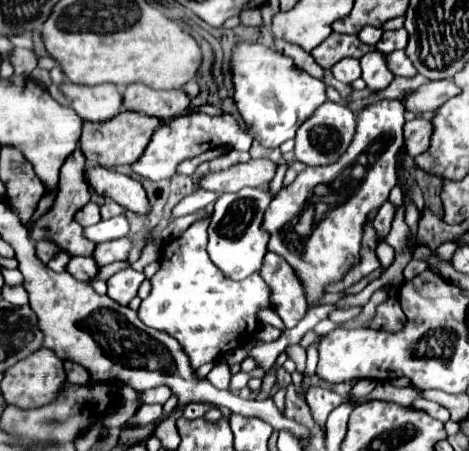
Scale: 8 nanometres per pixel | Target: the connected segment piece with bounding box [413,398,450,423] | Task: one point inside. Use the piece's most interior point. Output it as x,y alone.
435,410

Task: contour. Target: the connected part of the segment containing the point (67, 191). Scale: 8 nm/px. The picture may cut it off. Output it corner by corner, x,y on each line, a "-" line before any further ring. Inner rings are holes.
73,150
73,154
69,154
69,158
65,158
61,170
59,170
59,186
57,186
57,196
55,196
55,202
53,206
35,222
35,230
33,230
33,240
41,240
39,236
39,228
47,226
51,230
51,238
57,246
61,248
67,248
73,256
93,256
95,252
95,242
89,242
89,238
85,238
83,234
83,226
75,220
75,212
81,210
81,204
85,206
89,200
91,200
91,188
89,188
89,182
85,178
85,162
87,158
81,154
81,150

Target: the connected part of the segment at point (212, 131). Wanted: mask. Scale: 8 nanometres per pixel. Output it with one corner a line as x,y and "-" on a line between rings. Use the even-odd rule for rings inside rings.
187,112
183,116
175,116
175,118
165,120
155,130
147,150
131,166
131,170
149,178
149,180
163,180
163,178
175,176
177,166
187,158
199,156
201,152
207,152
209,148
219,148
219,146
233,146
235,150
249,150
251,140
253,138
247,134
239,116
233,116
229,112
223,112
219,116
209,116
205,112

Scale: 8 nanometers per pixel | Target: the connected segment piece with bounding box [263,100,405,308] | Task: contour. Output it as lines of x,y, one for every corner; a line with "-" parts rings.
379,100
371,106
365,106
357,114
357,134
347,152
335,164
305,168
303,172
299,172
289,186
283,186
275,194
273,202
269,204
269,210
265,210
263,226
269,234
267,248
275,254
281,254
281,258
289,260
289,266
293,266
297,270
297,276
303,278
309,308
317,306
329,282
341,280
359,262
365,218
369,218
373,210
379,210
383,206
383,202
389,198
389,192
397,184
395,154
403,146
403,124
405,108
399,100

